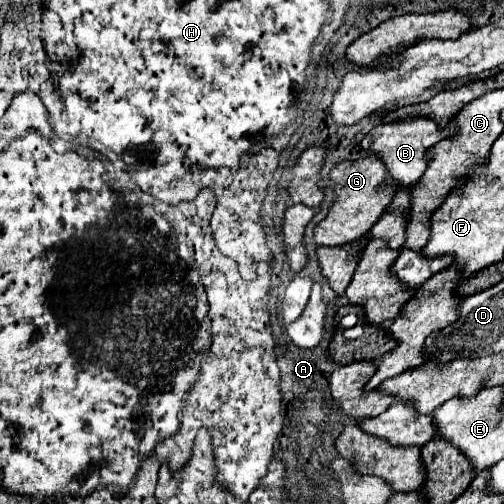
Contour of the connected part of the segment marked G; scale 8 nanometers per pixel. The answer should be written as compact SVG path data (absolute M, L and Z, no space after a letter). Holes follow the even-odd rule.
M368 155L366 159L358 159L358 161L344 161L340 165L336 165L330 173L332 183L336 187L338 193L338 201L332 205L330 215L316 225L314 229L314 239L318 245L344 245L350 241L356 241L364 235L364 231L368 231L368 227L372 227L372 223L376 223L376 219L380 219L380 211L384 211L384 207L388 207L388 203L392 203L392 195L404 187L396 187L396 183L392 183L392 179L388 179L388 171L384 171L384 163L380 163L380 159L376 159L376 155ZM380 183L388 183L388 187L384 187L384 191L380 191Z

